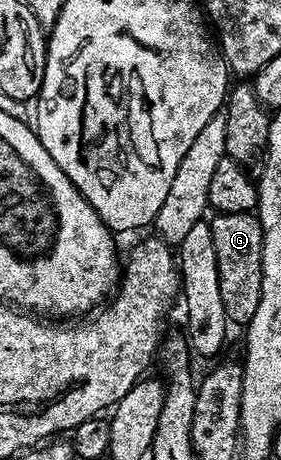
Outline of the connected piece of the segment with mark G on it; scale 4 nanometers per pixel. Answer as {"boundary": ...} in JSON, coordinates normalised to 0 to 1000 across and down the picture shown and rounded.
{"boundary":[[[907,463],[769,465],[758,476],[747,489],[762,504],[762,550],[776,557],[776,626],[790,626],[790,670],[804,670],[804,687],[829,711],[868,713],[890,696],[904,696],[904,678],[918,678],[918,661],[932,652],[940,498]]]}

